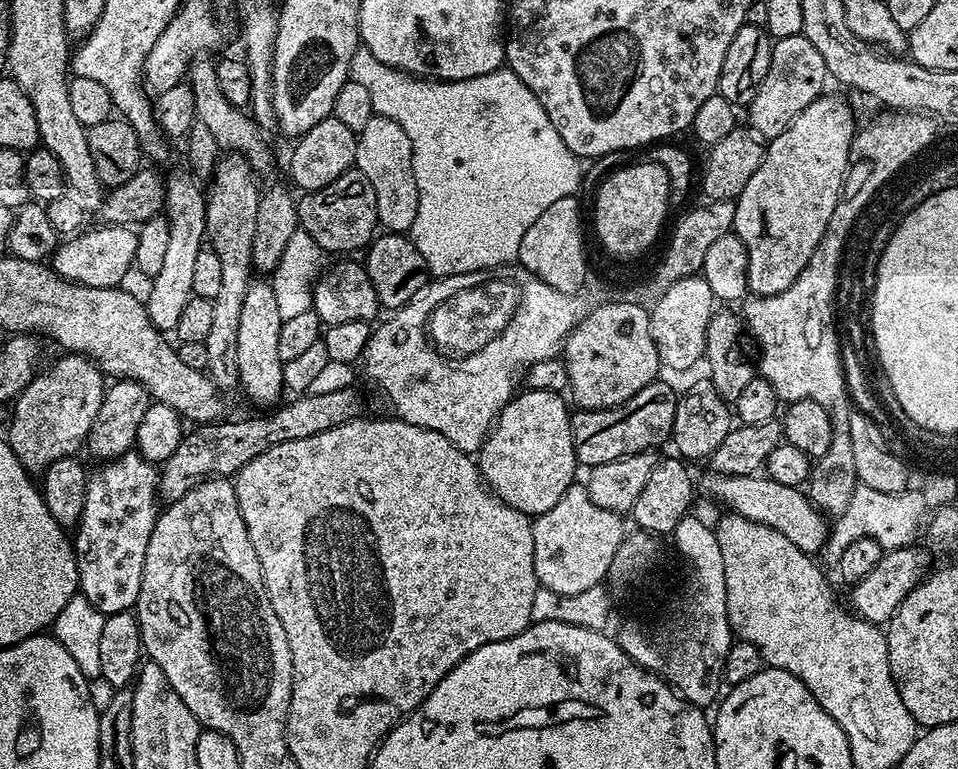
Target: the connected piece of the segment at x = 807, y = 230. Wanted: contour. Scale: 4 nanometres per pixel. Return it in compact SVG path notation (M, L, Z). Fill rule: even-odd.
M822 94L814 102L810 102L810 106L806 106L806 110L802 110L802 114L798 114L798 118L794 118L794 122L790 122L790 126L786 126L786 130L782 130L782 134L778 134L778 138L767 141L764 149L764 157L758 166L758 170L754 170L754 178L750 178L750 182L746 182L746 190L742 190L742 194L737 196L734 203L734 222L732 223L732 231L742 242L742 246L746 246L748 251L748 292L753 296L773 296L790 286L790 282L794 282L794 278L798 278L798 274L802 274L802 266L806 266L806 262L810 262L810 254L814 254L814 250L818 246L818 242L822 242L822 234L826 234L826 226L830 222L830 214L834 214L834 206L838 206L838 198L844 191L844 176L848 173L848 152L852 148L852 138L858 131L858 123L852 117L852 108L844 100L839 100L836 96L828 96Z

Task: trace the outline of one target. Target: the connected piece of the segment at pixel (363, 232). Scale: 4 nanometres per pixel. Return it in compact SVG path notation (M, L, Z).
M355 168L348 169L330 186L322 190L303 193L297 201L297 223L316 241L323 253L334 252L336 256L352 254L365 249L378 230L377 199L374 186L366 176Z

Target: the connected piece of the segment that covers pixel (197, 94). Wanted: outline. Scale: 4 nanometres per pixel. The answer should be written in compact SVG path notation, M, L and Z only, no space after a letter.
M197 58L188 67L186 82L192 88L195 117L206 124L221 149L243 156L253 170L257 173L264 172L272 164L272 152L268 149L267 142L260 137L262 129L245 109L235 108L226 98L226 94L222 94L222 86L218 86L216 66L215 59Z

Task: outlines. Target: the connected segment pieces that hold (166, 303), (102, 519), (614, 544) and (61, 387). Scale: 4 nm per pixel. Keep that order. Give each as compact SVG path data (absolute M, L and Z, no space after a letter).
M181 166L172 172L166 180L164 189L164 212L168 217L170 226L170 239L166 246L166 255L162 262L162 270L151 277L146 295L150 322L159 332L165 334L175 333L178 326L178 318L190 302L192 287L194 286L194 265L198 259L198 250L205 247L206 233L206 210L208 202L205 193L196 177L187 167Z
M135 450L97 468L100 469L89 475L82 518L74 529L80 575L78 592L88 599L90 606L105 616L113 616L136 607L142 566L146 566L146 546L150 546L158 515L158 468Z
M573 482L550 510L531 521L537 585L554 590L554 594L582 594L582 590L590 590L590 586L604 584L604 575L607 577L611 573L614 554L618 554L618 546L622 546L626 535L624 520L621 513L602 510L602 506L595 504L583 483Z
M64 354L61 357L49 372L41 371L33 376L11 405L6 439L29 474L43 474L50 462L76 456L79 448L81 451L85 447L98 406L102 406L105 373L87 356Z

